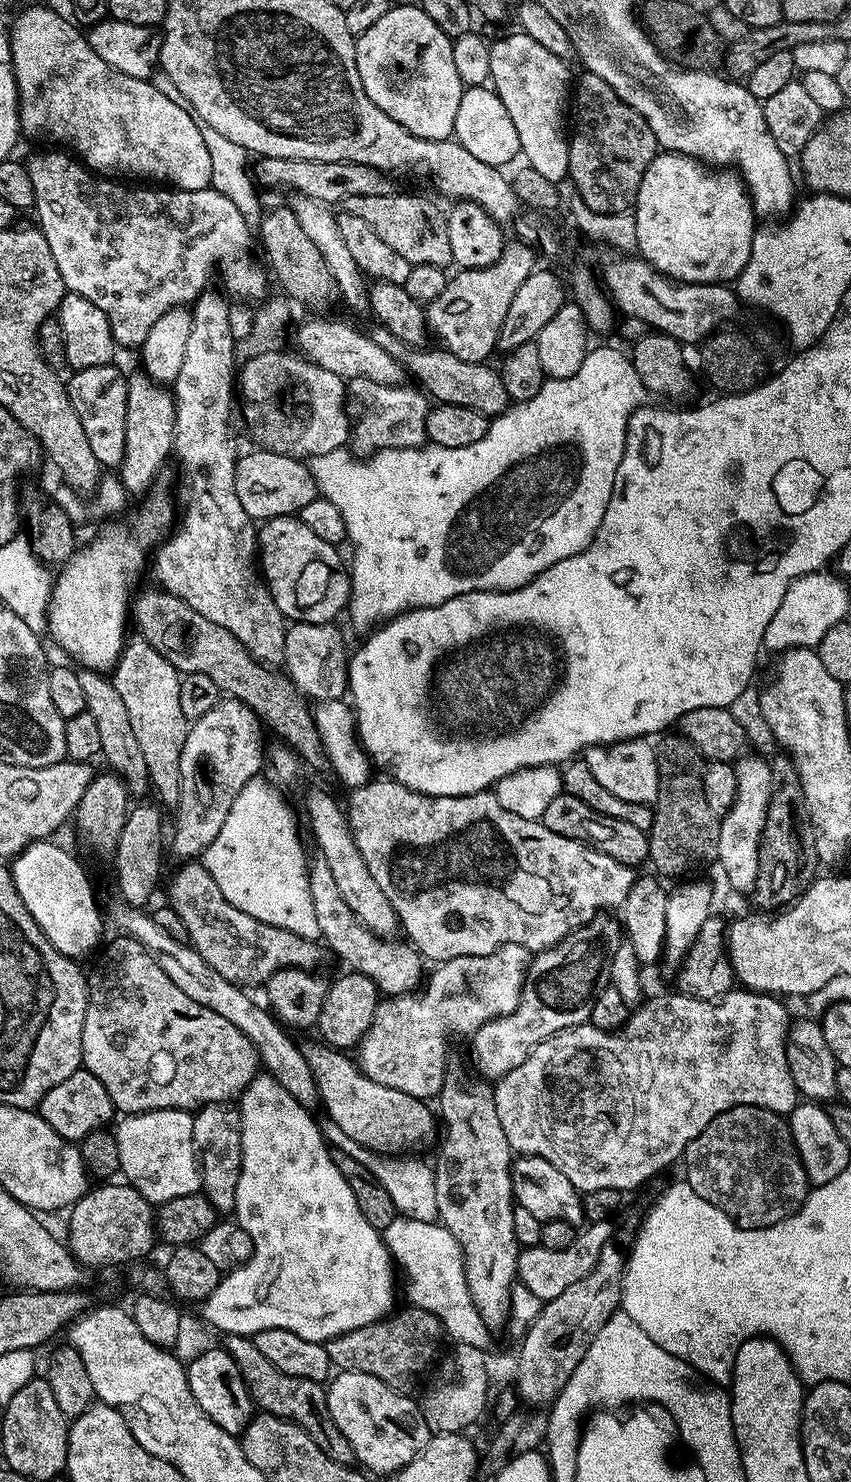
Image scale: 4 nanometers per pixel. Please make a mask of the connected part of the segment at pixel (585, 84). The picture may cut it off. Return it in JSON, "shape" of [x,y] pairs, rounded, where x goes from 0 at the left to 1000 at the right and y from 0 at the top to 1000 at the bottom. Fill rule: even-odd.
{"shape":[[[687,48],[685,51],[686,52],[675,57],[675,88],[667,96],[667,121],[673,124],[675,130],[683,132],[693,142],[712,145],[737,143],[746,138],[747,132],[754,126],[754,117],[761,114],[766,107],[773,105],[769,88],[764,88],[754,77],[745,75],[734,67],[729,67],[718,58],[707,53],[703,53],[703,50]]]}

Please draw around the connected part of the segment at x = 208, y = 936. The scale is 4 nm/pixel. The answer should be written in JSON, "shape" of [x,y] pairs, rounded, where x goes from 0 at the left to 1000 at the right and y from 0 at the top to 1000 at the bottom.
{"shape":[[[239,582],[213,583],[216,584],[197,594],[196,609],[217,623],[224,639],[263,660],[281,665],[309,665],[329,653],[373,652],[370,650],[380,646],[382,640],[376,640],[370,634],[314,623],[273,611]]]}

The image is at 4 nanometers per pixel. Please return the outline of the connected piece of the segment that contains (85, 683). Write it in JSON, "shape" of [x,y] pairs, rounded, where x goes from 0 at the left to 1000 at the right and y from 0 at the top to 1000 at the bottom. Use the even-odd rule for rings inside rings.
{"shape":[[[95,453],[94,460],[96,468],[101,468],[101,480],[110,482],[112,487],[115,487],[118,507],[121,512],[127,512],[126,518],[150,530],[152,535],[160,536],[169,534],[173,535],[176,526],[172,509],[167,509],[167,503],[157,497],[157,490],[153,489],[153,482],[148,480],[148,474],[143,472],[143,468],[139,468],[139,466],[126,455],[115,453]]]}

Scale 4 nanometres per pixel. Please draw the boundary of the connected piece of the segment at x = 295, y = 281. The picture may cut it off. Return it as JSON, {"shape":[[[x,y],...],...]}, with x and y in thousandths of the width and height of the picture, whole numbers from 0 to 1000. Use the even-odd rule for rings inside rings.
{"shape":[[[334,139],[334,140],[324,140],[321,142],[321,143],[313,144],[310,146],[310,149],[308,149],[306,151],[306,157],[304,157],[304,154],[303,154],[303,158],[304,158],[304,159],[303,159],[304,163],[307,161],[307,162],[310,163],[311,169],[315,169],[315,175],[316,176],[314,175],[314,177],[317,179],[317,181],[318,181],[317,177],[320,177],[321,182],[318,181],[318,183],[322,184],[322,186],[323,186],[322,183],[324,183],[324,186],[327,188],[329,188],[330,193],[334,194],[335,196],[340,197],[340,198],[337,198],[337,199],[340,200],[342,200],[342,202],[344,203],[347,203],[345,202],[348,202],[349,204],[353,205],[363,205],[364,207],[371,208],[375,206],[375,205],[383,204],[384,202],[389,201],[389,200],[394,200],[396,199],[395,191],[392,190],[392,188],[388,185],[388,179],[383,179],[383,174],[378,174],[378,171],[374,169],[374,166],[369,163],[364,163],[364,160],[363,160],[363,159],[360,158],[360,155],[355,155],[355,150],[353,150],[350,148],[347,143],[343,142],[342,140]]]}

